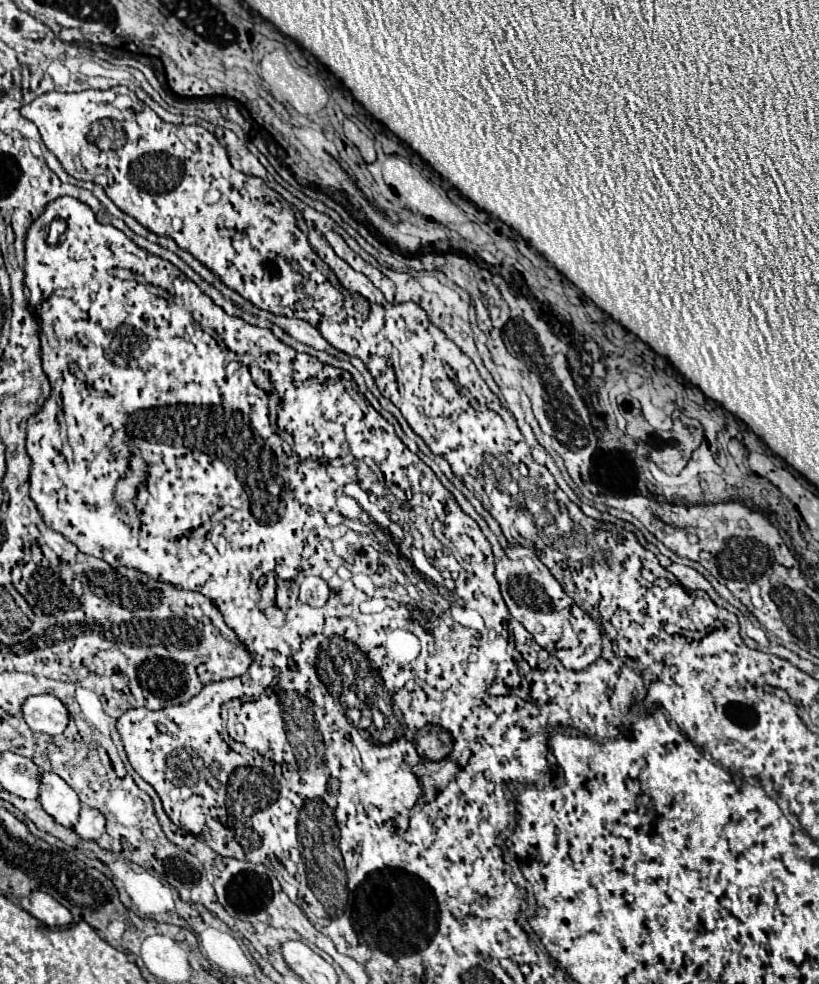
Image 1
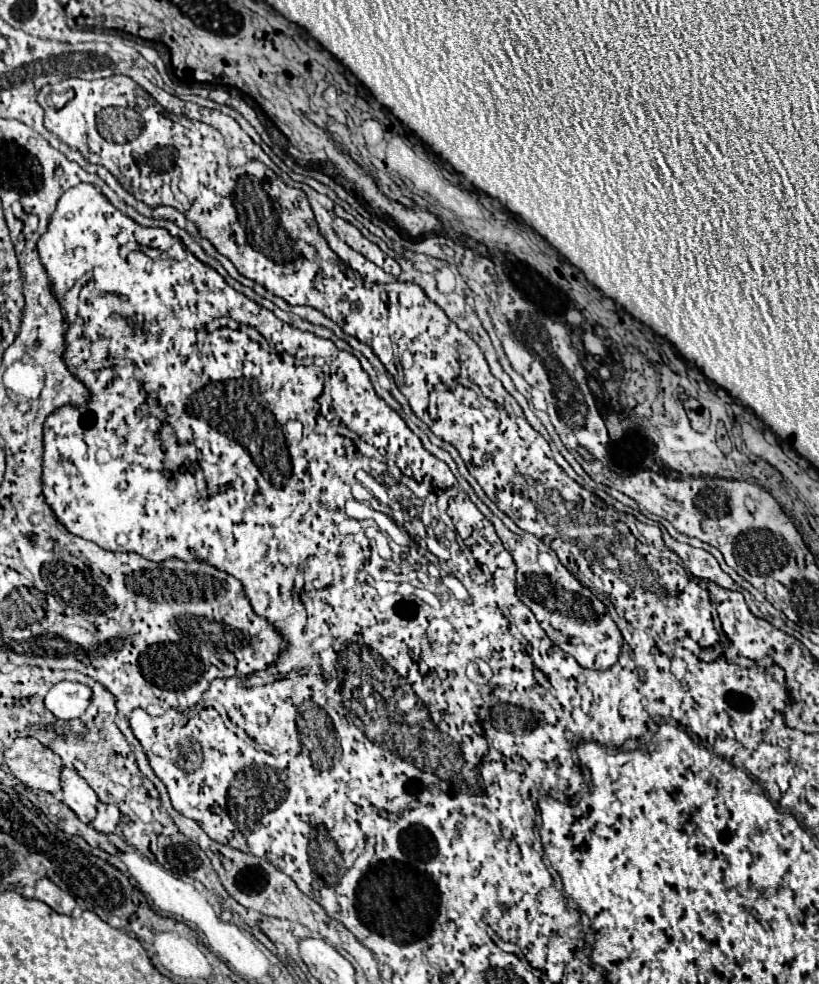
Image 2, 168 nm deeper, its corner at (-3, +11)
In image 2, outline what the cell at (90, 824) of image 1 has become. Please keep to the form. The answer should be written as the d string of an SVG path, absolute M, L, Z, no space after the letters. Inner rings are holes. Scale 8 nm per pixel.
M99 803L97 805L97 817L91 821L91 825L99 833L113 833L117 829L119 821L121 821L121 811L115 805Z

